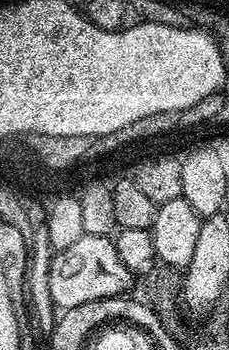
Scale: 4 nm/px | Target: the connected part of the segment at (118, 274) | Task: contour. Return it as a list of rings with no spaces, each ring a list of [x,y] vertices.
[[[82,234],[76,244],[57,251],[50,261],[48,288],[59,311],[88,304],[88,300],[104,300],[125,295],[132,282],[128,268],[124,268],[113,241],[104,234]]]

